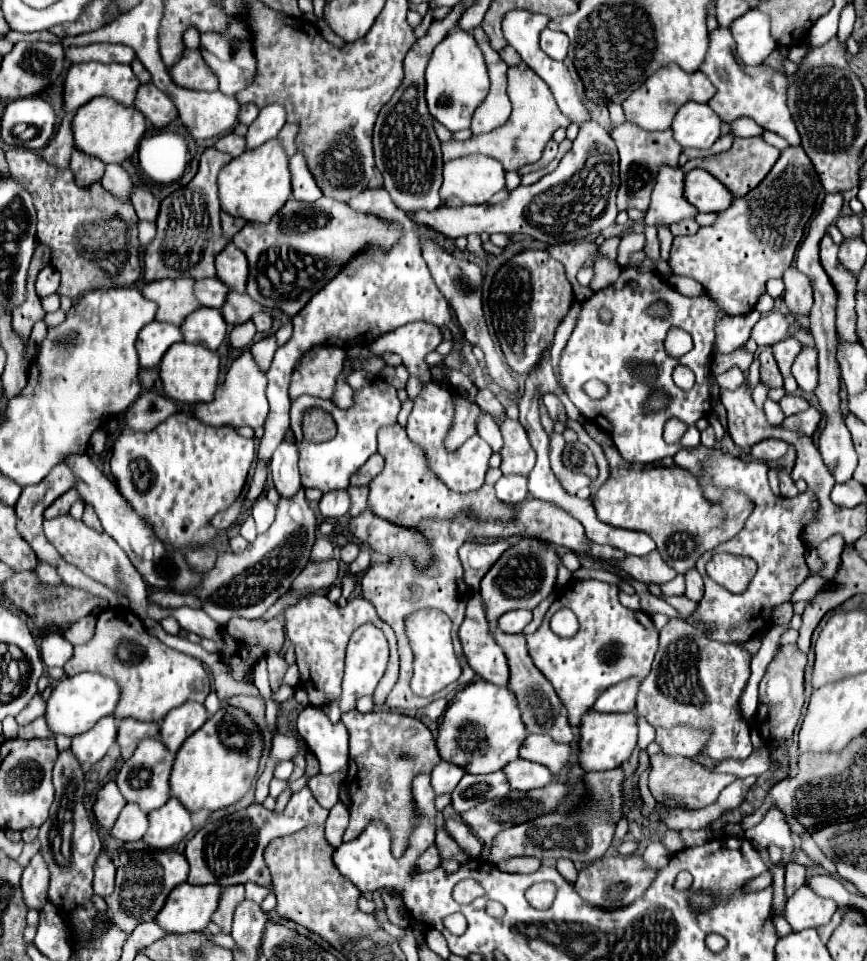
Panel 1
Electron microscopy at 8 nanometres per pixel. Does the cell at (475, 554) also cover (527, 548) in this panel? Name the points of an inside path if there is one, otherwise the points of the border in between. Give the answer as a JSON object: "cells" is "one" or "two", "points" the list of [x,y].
{"cells":"two","points":[[479,592],[480,583],[484,575],[498,561],[502,553],[513,546]]}

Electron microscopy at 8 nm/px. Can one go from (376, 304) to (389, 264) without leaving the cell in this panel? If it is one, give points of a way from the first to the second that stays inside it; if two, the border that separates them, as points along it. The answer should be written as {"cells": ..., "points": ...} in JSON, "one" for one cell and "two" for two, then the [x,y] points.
{"cells":"one","points":[[383,285]]}

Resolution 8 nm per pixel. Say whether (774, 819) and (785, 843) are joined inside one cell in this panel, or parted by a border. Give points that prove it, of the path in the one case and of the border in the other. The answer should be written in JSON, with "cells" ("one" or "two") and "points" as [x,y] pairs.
{"cells":"one","points":[[776,831]]}

